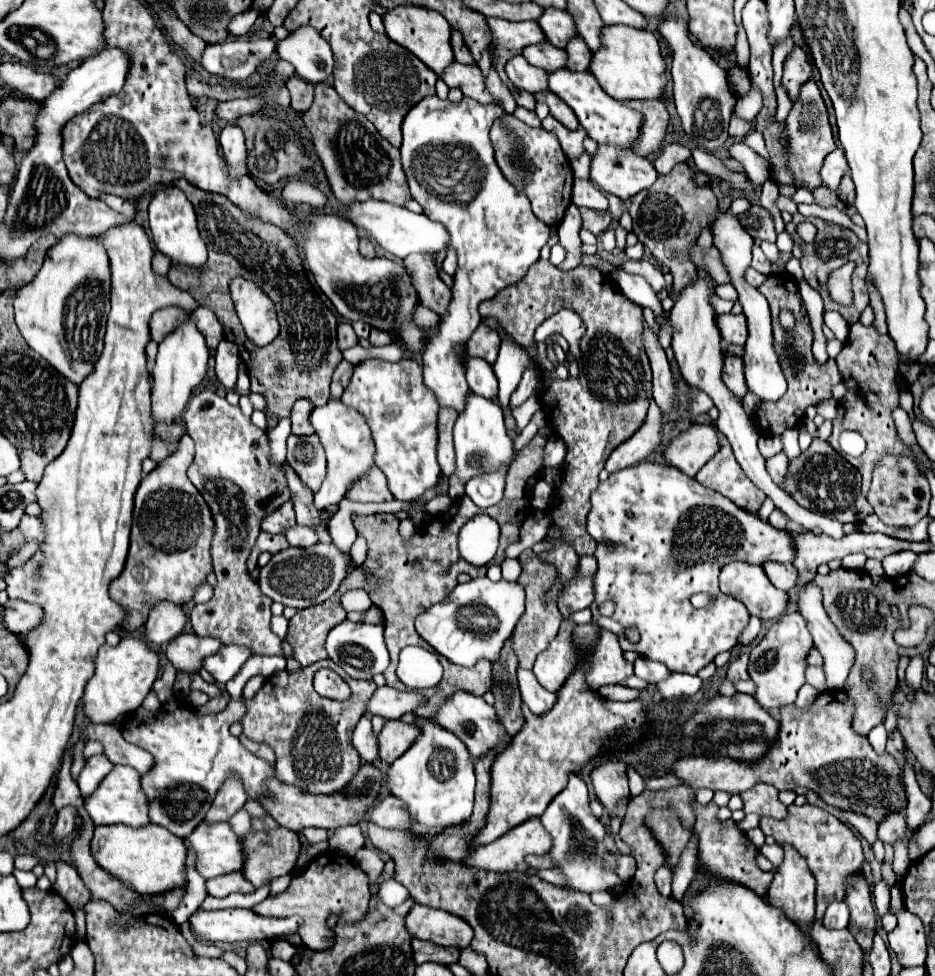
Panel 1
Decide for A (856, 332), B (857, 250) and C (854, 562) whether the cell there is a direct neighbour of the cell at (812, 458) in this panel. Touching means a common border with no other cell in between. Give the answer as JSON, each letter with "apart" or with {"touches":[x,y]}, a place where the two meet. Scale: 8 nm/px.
{"A":{"touches":[859,474]},"B":"apart","C":"apart"}

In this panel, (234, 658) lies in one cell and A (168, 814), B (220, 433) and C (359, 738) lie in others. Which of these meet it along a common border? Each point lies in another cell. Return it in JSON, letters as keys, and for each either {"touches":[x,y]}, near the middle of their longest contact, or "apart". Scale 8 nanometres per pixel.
{"A":{"touches":[238,670]},"B":{"touches":[240,645]},"C":"apart"}

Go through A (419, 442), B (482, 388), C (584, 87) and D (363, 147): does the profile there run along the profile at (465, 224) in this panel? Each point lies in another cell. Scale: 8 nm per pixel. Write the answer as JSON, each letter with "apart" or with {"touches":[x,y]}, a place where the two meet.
{"A":{"touches":[427,387]},"B":{"touches":[465,374]},"C":"apart","D":{"touches":[404,174]}}

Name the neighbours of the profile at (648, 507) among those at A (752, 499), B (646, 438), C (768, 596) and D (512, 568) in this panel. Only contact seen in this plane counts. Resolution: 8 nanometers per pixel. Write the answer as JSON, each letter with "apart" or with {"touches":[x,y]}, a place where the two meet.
{"A":{"touches":[723,495]},"B":{"touches":[630,466]},"C":{"touches":[731,595]},"D":"apart"}

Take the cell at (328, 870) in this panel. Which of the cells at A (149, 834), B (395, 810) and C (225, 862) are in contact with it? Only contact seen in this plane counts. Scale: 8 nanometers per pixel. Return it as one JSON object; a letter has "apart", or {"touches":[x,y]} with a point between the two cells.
{"A":"apart","B":"apart","C":"apart"}

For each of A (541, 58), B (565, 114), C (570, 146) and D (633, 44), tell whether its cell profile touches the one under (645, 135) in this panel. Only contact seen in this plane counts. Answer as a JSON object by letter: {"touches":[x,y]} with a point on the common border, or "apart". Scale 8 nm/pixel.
{"A":"apart","B":"apart","C":"apart","D":{"touches":[642,99]}}

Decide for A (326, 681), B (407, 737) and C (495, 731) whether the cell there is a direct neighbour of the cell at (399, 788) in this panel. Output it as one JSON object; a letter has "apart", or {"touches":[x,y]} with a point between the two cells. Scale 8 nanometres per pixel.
{"A":"apart","B":{"touches":[408,748]},"C":{"touches":[454,735]}}

